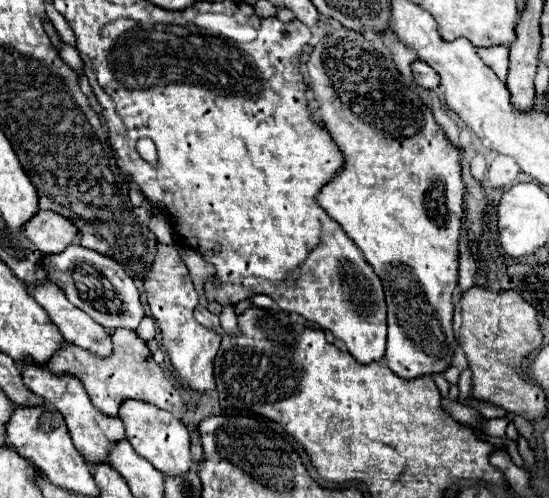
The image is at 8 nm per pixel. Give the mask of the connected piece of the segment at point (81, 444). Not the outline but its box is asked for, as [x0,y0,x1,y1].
[21,362,125,464]

